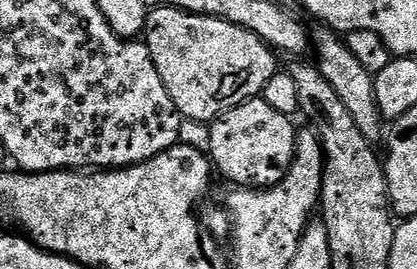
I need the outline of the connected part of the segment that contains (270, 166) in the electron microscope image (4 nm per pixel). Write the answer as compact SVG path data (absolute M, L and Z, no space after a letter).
M264 97L249 99L218 115L209 127L210 147L207 152L216 174L218 171L223 178L230 179L233 185L241 189L264 189L283 181L293 163L293 154L297 152L299 131L293 128L293 122L290 116L271 109Z

